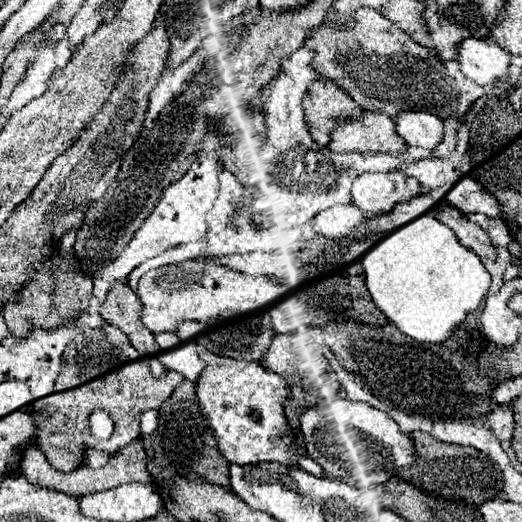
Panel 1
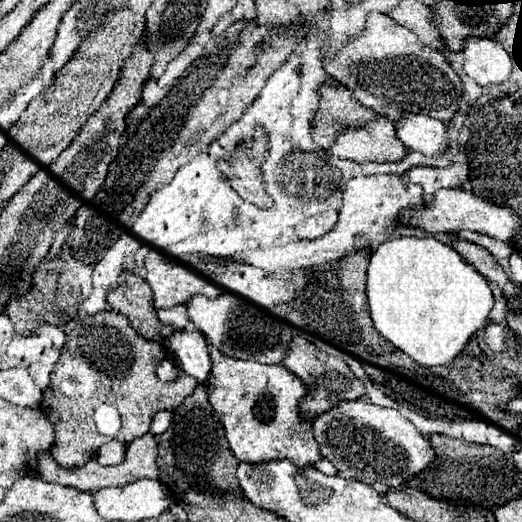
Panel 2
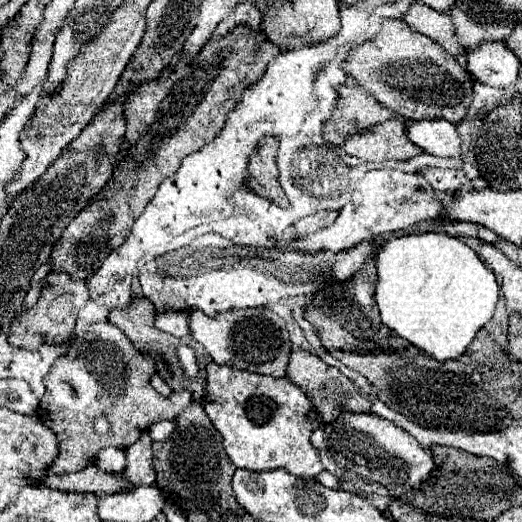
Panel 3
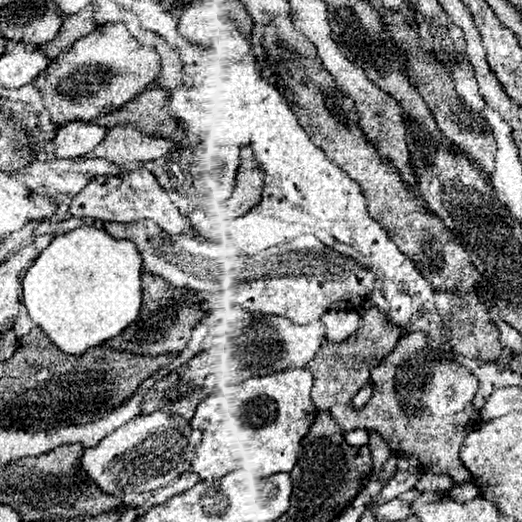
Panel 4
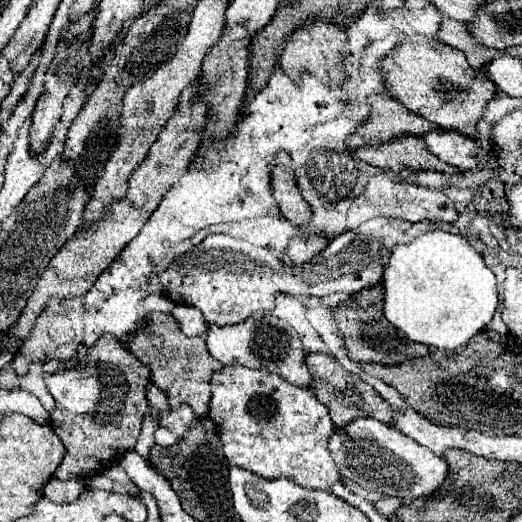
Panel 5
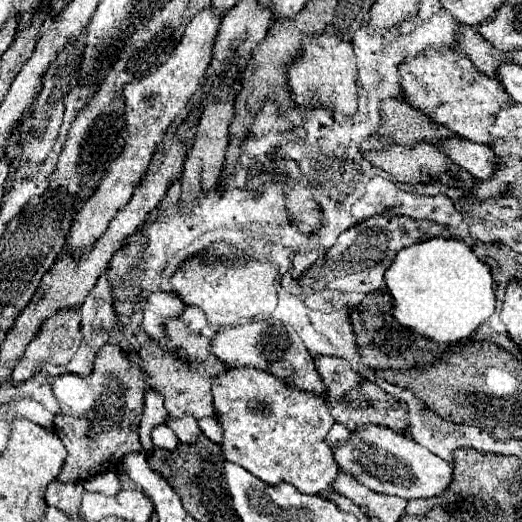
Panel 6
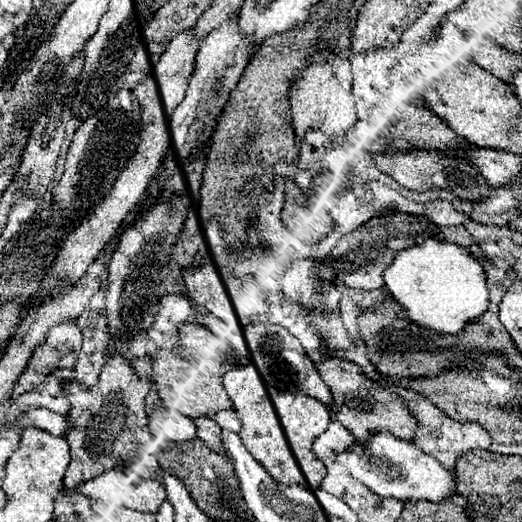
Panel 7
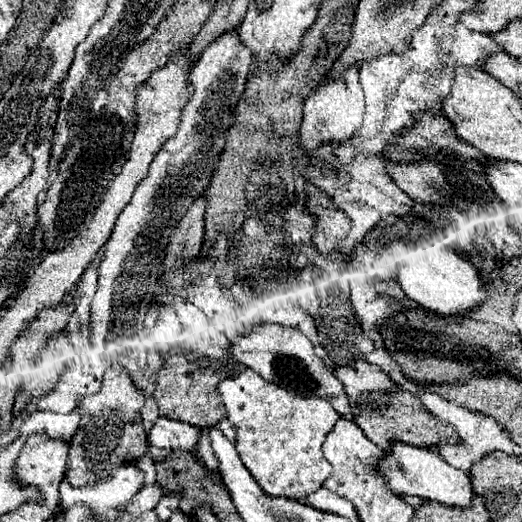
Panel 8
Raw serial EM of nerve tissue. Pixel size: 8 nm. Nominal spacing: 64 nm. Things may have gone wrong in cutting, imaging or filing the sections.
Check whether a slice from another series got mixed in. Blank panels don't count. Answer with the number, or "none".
none

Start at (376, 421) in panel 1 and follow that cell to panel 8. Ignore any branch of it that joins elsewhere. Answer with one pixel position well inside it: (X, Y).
(415, 471)

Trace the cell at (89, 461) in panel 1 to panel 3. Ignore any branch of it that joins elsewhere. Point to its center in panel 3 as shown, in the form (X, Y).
(111, 460)

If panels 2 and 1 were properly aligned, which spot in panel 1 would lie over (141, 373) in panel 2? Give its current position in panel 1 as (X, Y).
(132, 375)

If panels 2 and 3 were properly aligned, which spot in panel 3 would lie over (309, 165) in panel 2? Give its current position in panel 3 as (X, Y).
(313, 159)

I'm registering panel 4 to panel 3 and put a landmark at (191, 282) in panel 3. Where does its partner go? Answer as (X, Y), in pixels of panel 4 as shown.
(330, 286)

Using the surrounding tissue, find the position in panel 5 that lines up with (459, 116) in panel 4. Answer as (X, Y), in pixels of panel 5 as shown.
(62, 112)

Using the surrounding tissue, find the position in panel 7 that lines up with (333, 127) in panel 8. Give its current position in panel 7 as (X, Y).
(326, 132)

